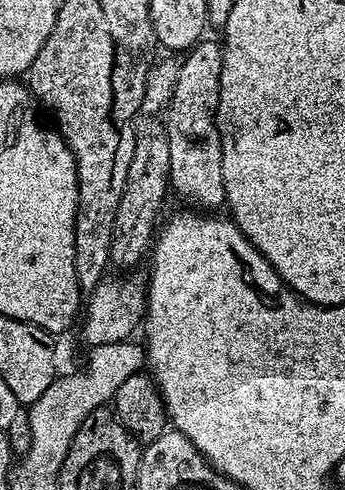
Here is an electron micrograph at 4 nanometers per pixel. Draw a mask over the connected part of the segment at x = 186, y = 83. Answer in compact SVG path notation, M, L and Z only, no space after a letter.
M201 41L183 56L178 73L178 85L174 85L174 101L168 110L168 140L170 141L170 173L168 182L171 190L185 199L185 204L200 209L225 206L224 182L222 181L222 149L220 134L216 128L216 110L220 104L220 78L224 64L224 48L219 42Z

